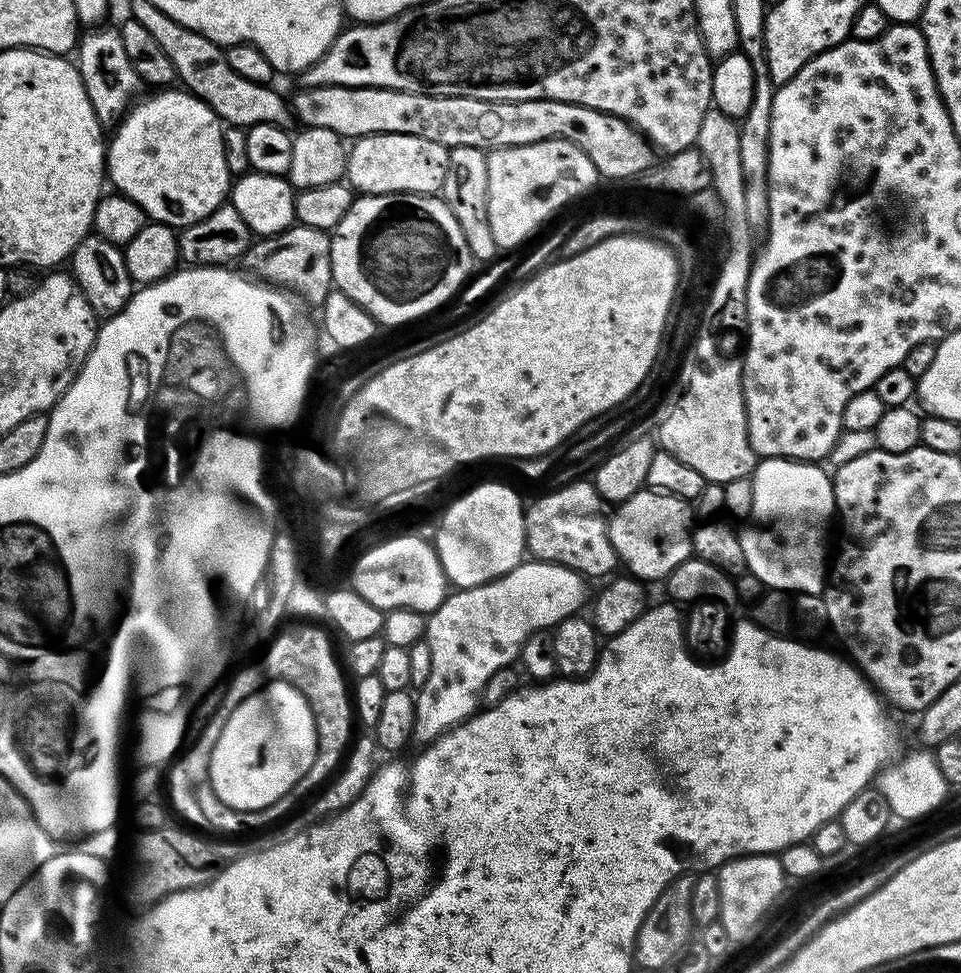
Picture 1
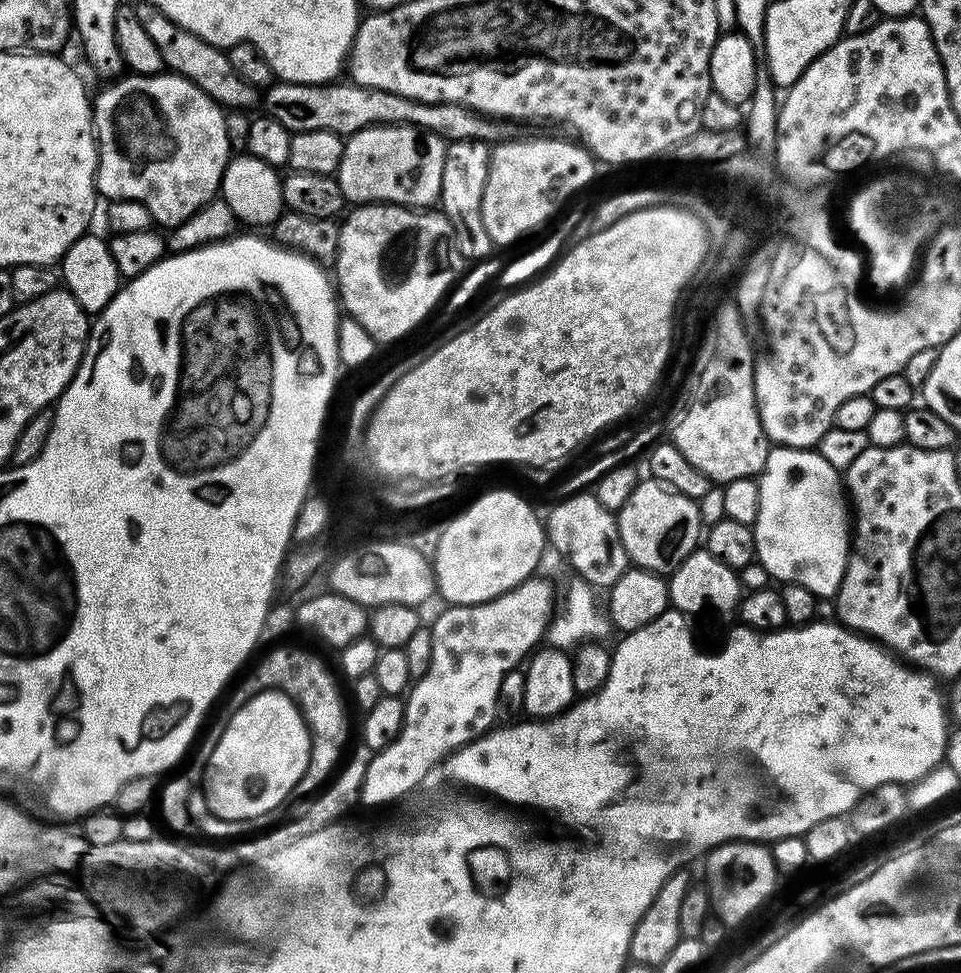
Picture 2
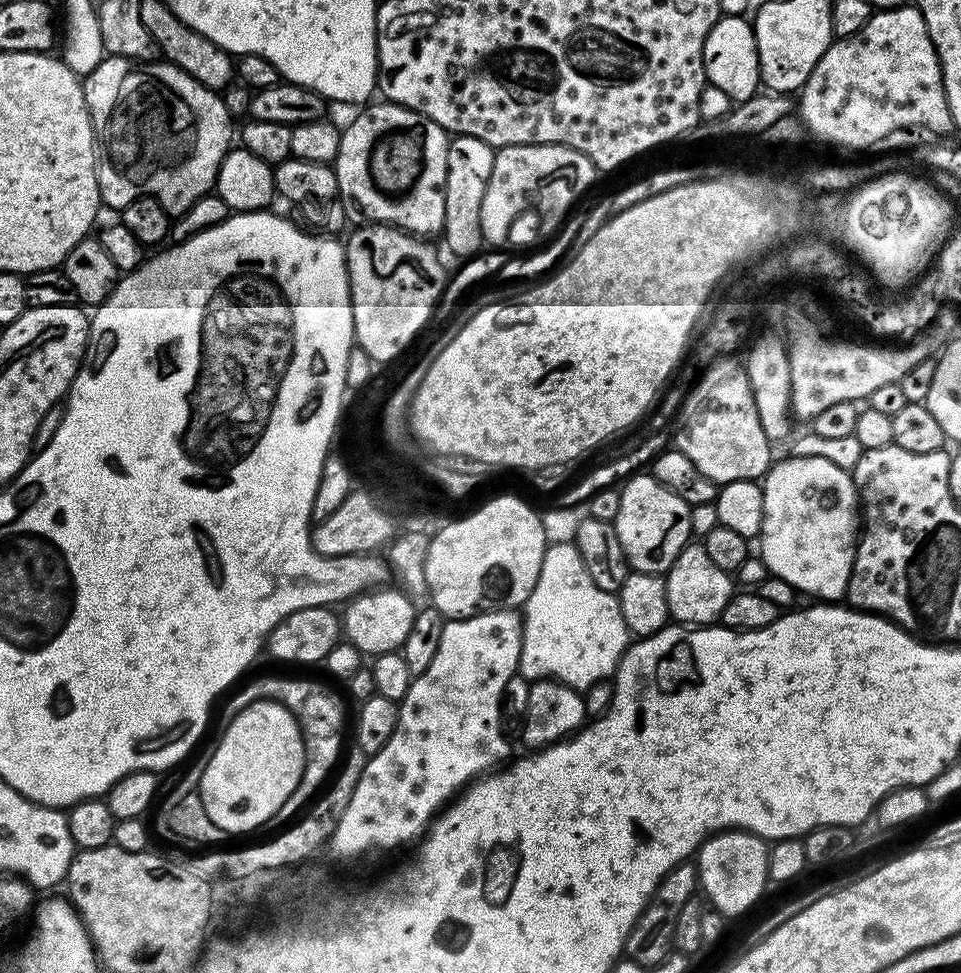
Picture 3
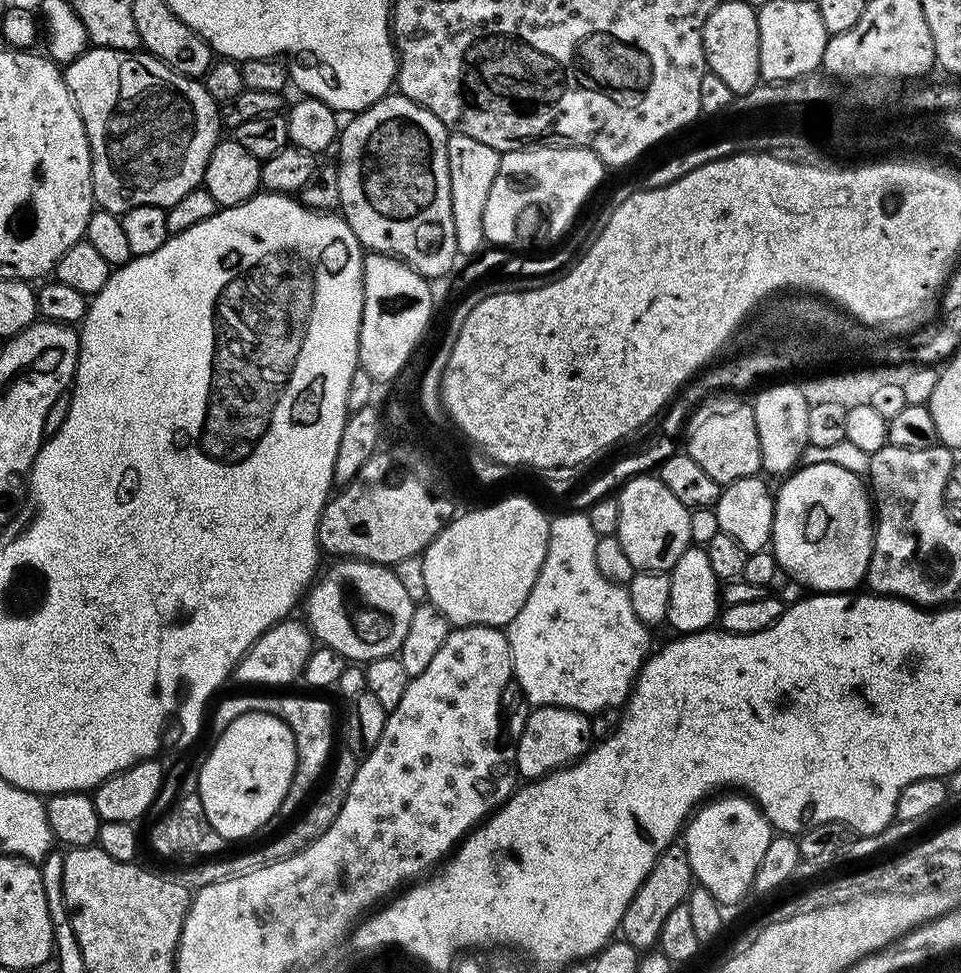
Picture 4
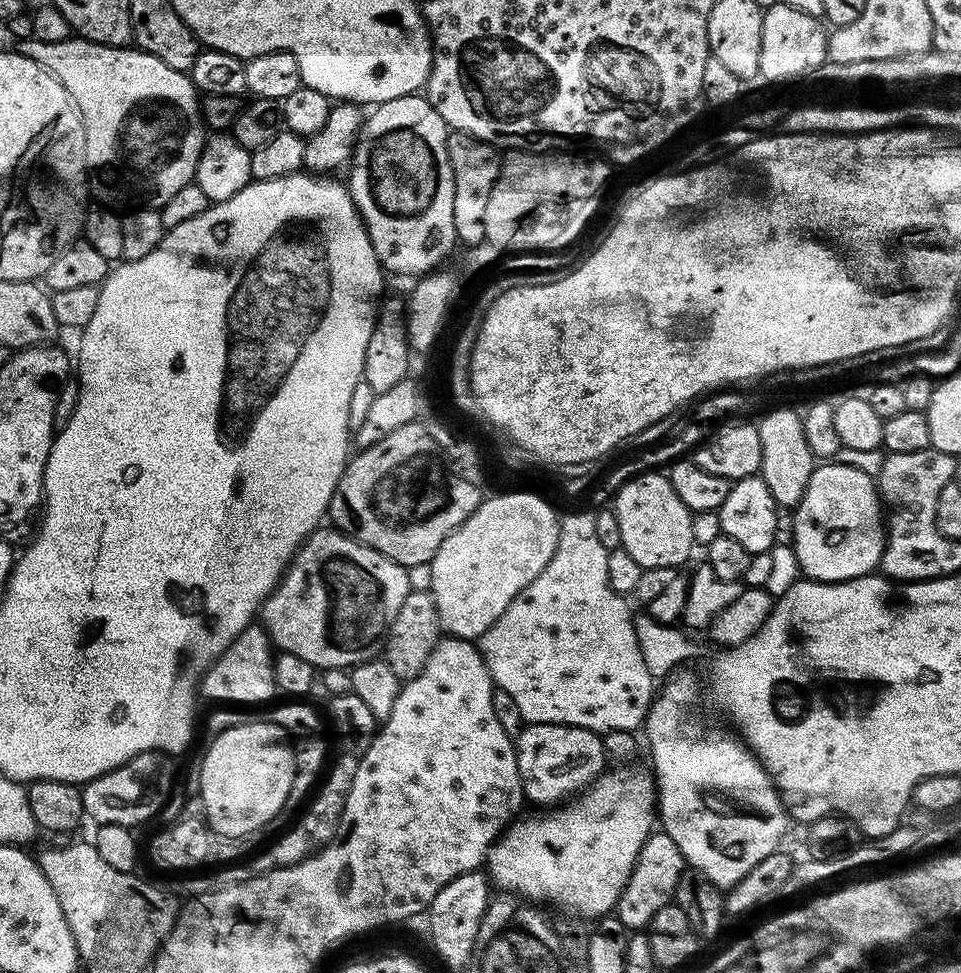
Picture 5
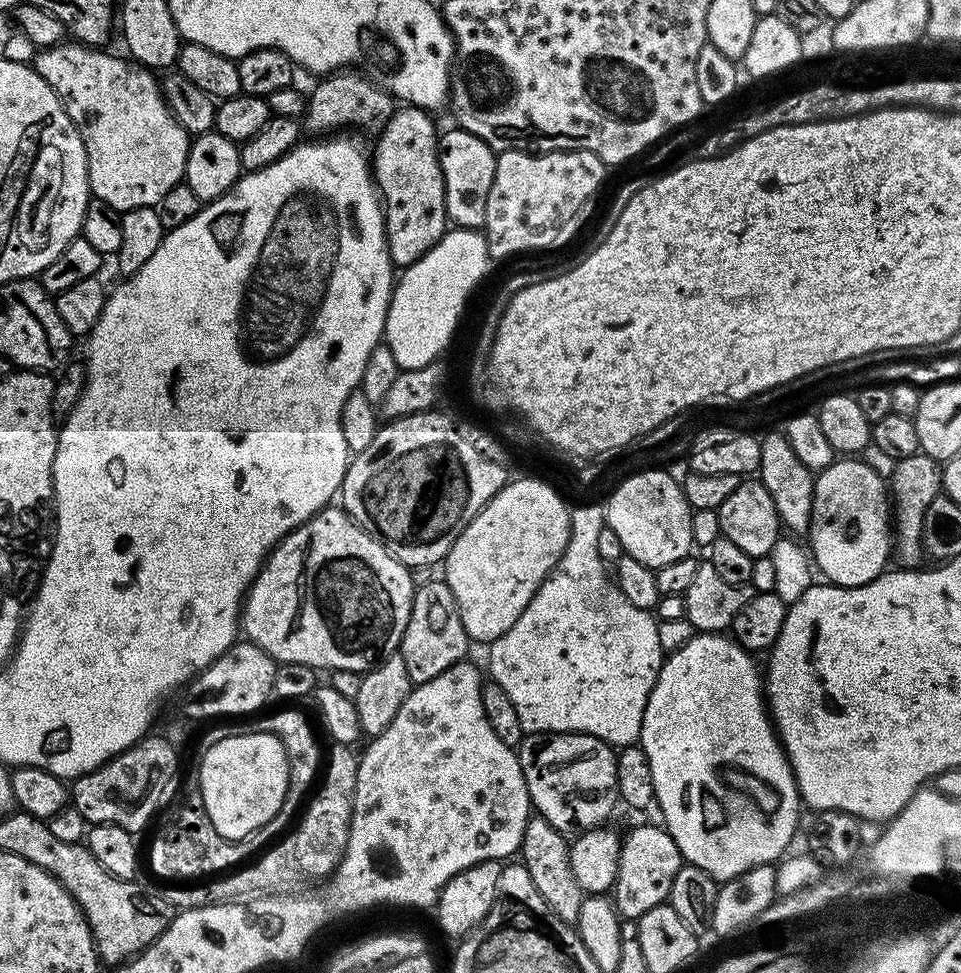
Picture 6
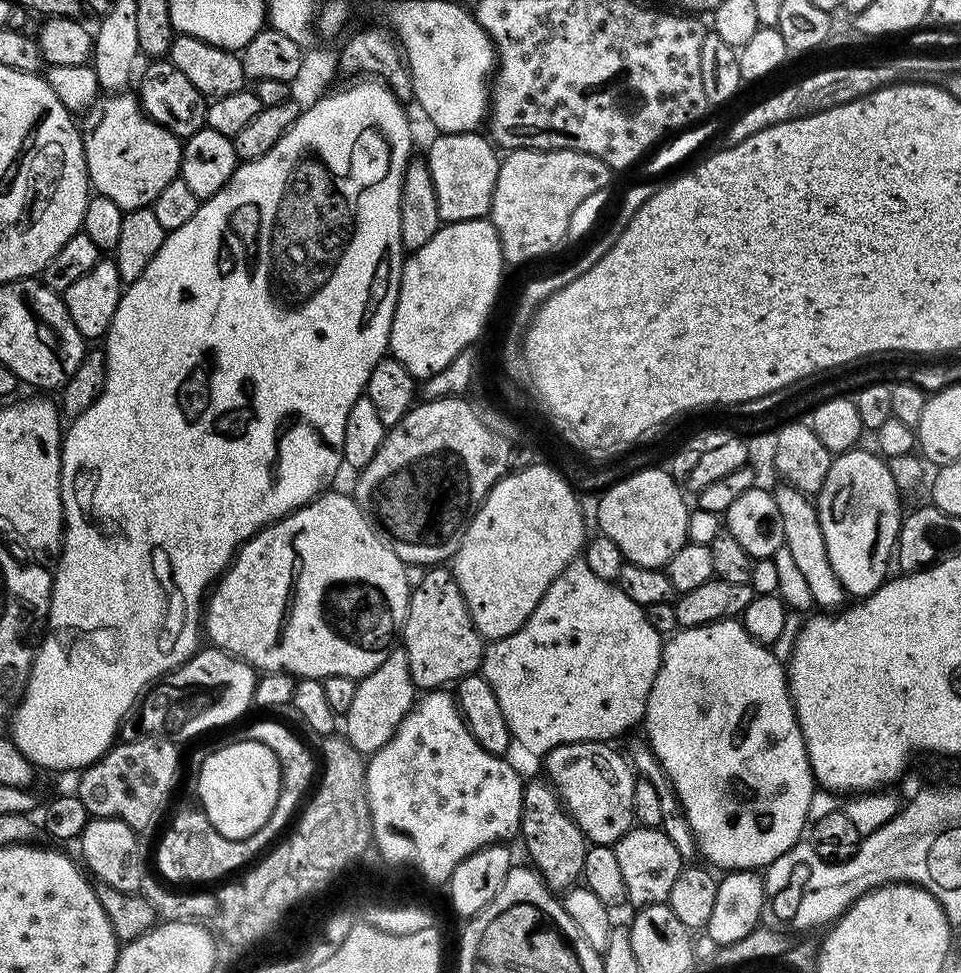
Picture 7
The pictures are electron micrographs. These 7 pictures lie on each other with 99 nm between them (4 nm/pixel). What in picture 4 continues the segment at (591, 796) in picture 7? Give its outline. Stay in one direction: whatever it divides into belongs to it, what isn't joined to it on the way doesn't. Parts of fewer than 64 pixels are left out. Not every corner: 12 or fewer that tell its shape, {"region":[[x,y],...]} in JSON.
{"region":[[533,707],[515,737],[514,768],[541,780],[593,747],[593,721]]}

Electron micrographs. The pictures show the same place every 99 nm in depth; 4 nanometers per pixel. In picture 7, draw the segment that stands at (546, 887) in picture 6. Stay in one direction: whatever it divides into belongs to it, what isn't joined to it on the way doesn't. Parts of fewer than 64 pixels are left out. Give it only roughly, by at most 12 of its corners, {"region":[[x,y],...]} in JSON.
{"region":[[547,779],[524,786],[519,839],[553,893],[589,850]]}

